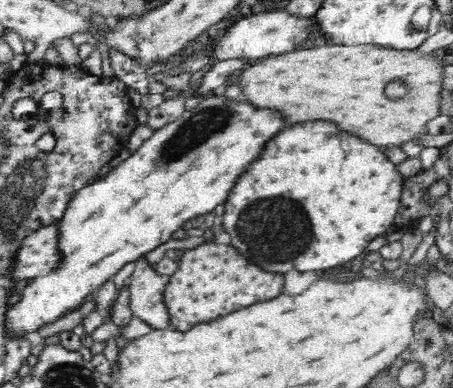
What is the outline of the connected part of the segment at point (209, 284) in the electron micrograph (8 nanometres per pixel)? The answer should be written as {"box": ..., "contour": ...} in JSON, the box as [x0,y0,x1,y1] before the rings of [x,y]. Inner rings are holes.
{"box":[165,241,285,331],"contour":[[[210,241],[185,251],[179,259],[179,271],[167,278],[165,304],[175,330],[189,331],[199,323],[215,321],[259,301],[269,301],[281,295],[285,287],[283,273],[263,271],[253,265],[235,246]]]}

